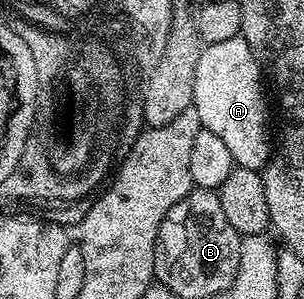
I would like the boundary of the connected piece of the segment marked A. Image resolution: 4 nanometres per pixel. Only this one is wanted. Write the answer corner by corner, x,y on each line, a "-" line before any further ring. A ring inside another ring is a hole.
240,36
224,40
222,44
204,46
201,60
197,60
197,80
193,84
193,109
199,117
200,127
225,140
236,166
258,171
270,162
273,153
273,138
267,135
263,82
265,86
260,59

